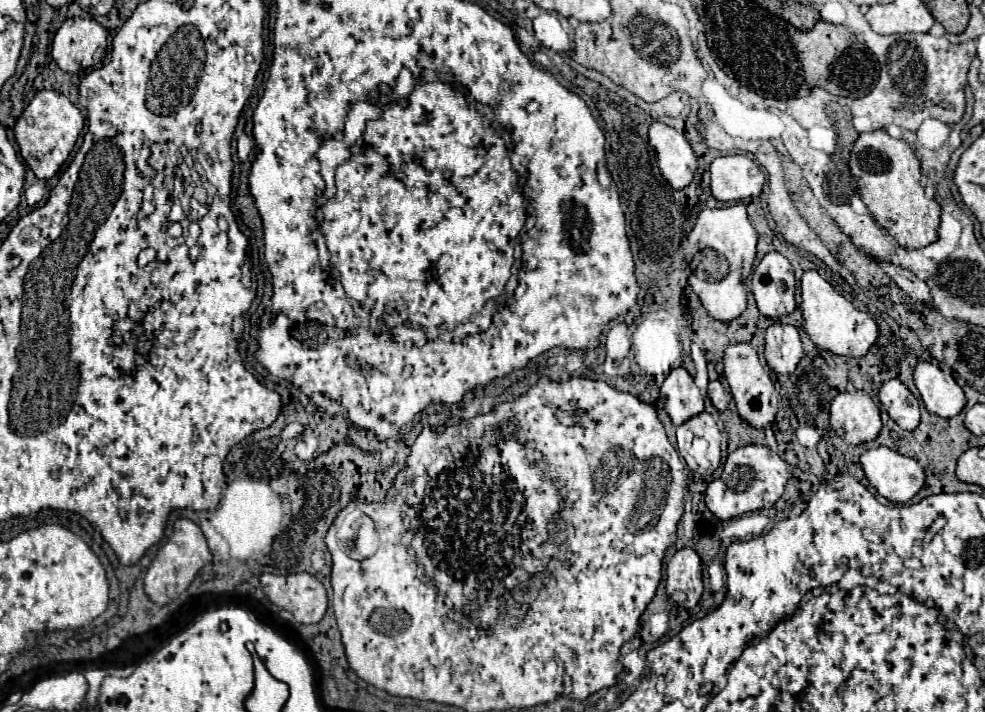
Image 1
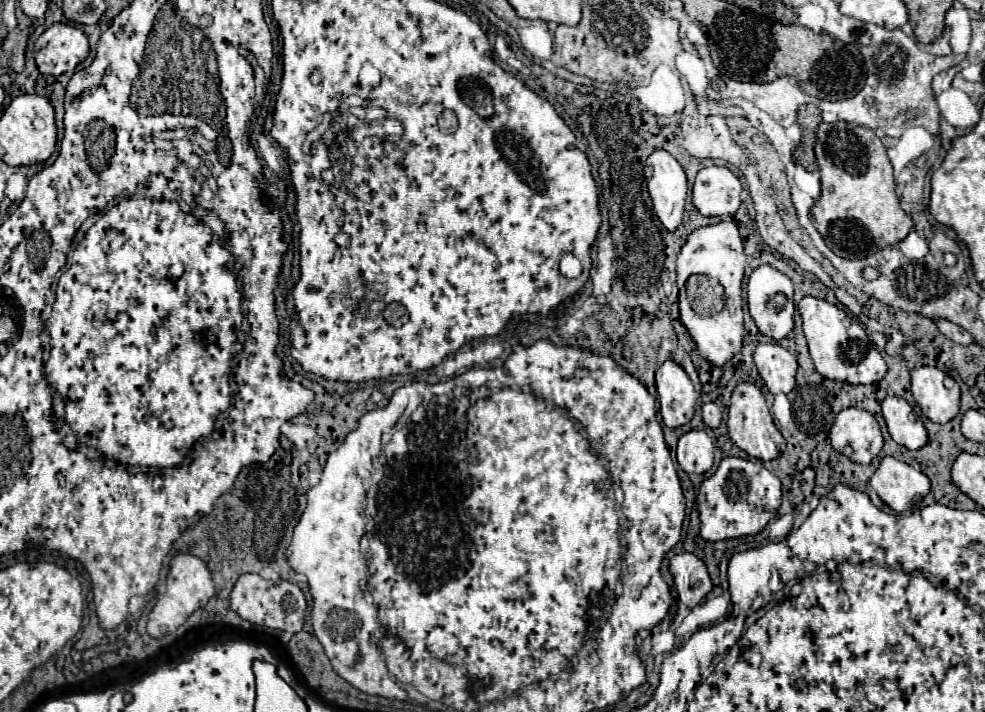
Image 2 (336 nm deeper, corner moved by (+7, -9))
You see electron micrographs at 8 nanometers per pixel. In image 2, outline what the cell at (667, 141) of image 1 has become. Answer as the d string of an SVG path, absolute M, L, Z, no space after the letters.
M655 149L645 161L645 181L657 217L669 231L677 229L687 197L687 177L681 163L667 151Z

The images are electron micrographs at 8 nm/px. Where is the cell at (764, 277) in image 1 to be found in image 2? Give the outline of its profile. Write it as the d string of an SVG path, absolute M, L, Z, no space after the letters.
M761 265L757 267L751 277L749 277L749 285L747 285L747 305L749 305L749 313L757 325L757 329L779 341L783 337L789 335L789 331L793 329L793 283L787 275L783 275L781 271L777 271L771 265Z

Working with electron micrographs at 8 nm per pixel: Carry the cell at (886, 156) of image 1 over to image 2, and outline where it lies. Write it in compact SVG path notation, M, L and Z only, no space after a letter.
M839 121L833 125L821 123L817 129L815 155L817 155L817 163L821 171L823 189L821 189L819 201L811 209L811 217L813 217L813 225L823 235L827 247L833 253L841 255L843 259L865 259L887 245L895 245L903 241L911 233L915 225L913 225L911 215L907 215L901 209L899 195L895 193L893 167L887 157L887 147L879 141L879 137L871 129L865 129L859 125L853 127L845 121Z

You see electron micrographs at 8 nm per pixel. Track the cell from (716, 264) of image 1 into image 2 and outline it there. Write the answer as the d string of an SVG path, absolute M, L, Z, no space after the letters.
M721 221L693 231L677 257L679 319L687 327L701 355L713 365L723 365L741 351L743 309L741 281L745 271L745 251L739 229L733 221Z

